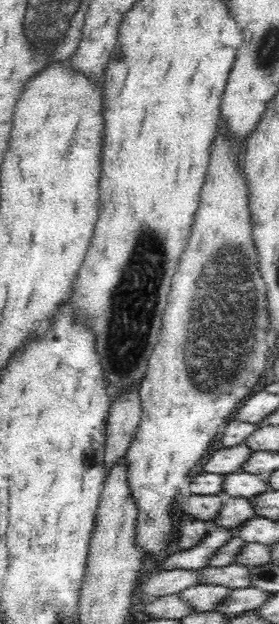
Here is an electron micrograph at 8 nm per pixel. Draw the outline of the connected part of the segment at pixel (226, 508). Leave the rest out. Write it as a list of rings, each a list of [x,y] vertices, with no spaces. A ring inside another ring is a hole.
[[[226,493],[219,496],[222,499],[222,509],[213,525],[223,529],[240,529],[249,520],[256,518],[253,504],[246,497],[229,497]]]

